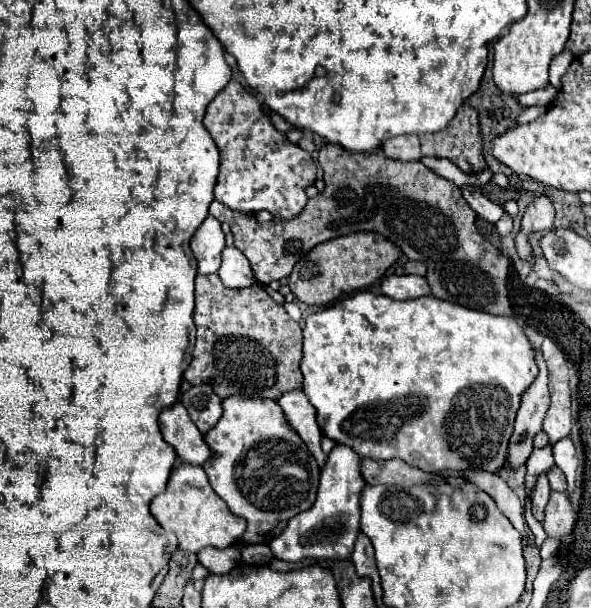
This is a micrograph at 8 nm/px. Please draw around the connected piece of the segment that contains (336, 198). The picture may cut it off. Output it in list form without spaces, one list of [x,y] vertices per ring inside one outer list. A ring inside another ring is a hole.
[[[324,145],[320,149],[318,163],[324,169],[326,187],[316,197],[308,199],[304,211],[294,221],[272,219],[268,223],[258,223],[254,215],[236,213],[218,201],[212,201],[210,205],[210,215],[214,215],[220,223],[230,223],[230,229],[234,233],[234,245],[248,257],[252,271],[262,285],[268,285],[274,279],[288,277],[292,273],[294,263],[300,257],[304,257],[310,249],[314,249],[318,243],[356,231],[372,231],[394,243],[410,261],[422,261],[428,267],[426,279],[434,297],[492,315],[516,317],[508,301],[508,289],[506,289],[508,269],[510,269],[508,259],[498,249],[494,249],[494,245],[486,241],[482,235],[480,235],[480,249],[466,249],[466,243],[478,243],[478,229],[474,225],[476,211],[464,201],[460,187],[436,175],[422,161],[394,161],[388,159],[384,151],[348,153],[338,145]]]

